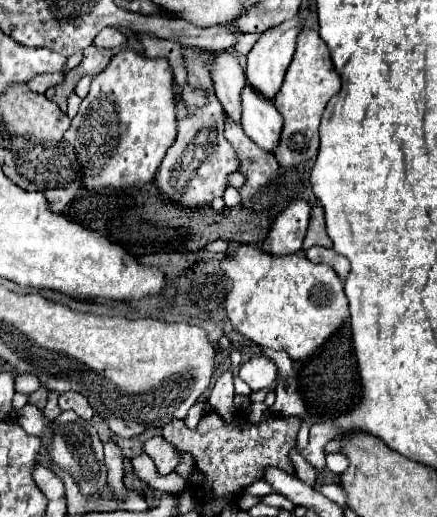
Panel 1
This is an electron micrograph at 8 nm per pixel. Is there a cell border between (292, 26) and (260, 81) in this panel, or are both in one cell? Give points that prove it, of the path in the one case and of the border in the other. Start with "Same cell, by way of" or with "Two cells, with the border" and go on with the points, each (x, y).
Same cell, by way of (283, 28), (264, 51)

